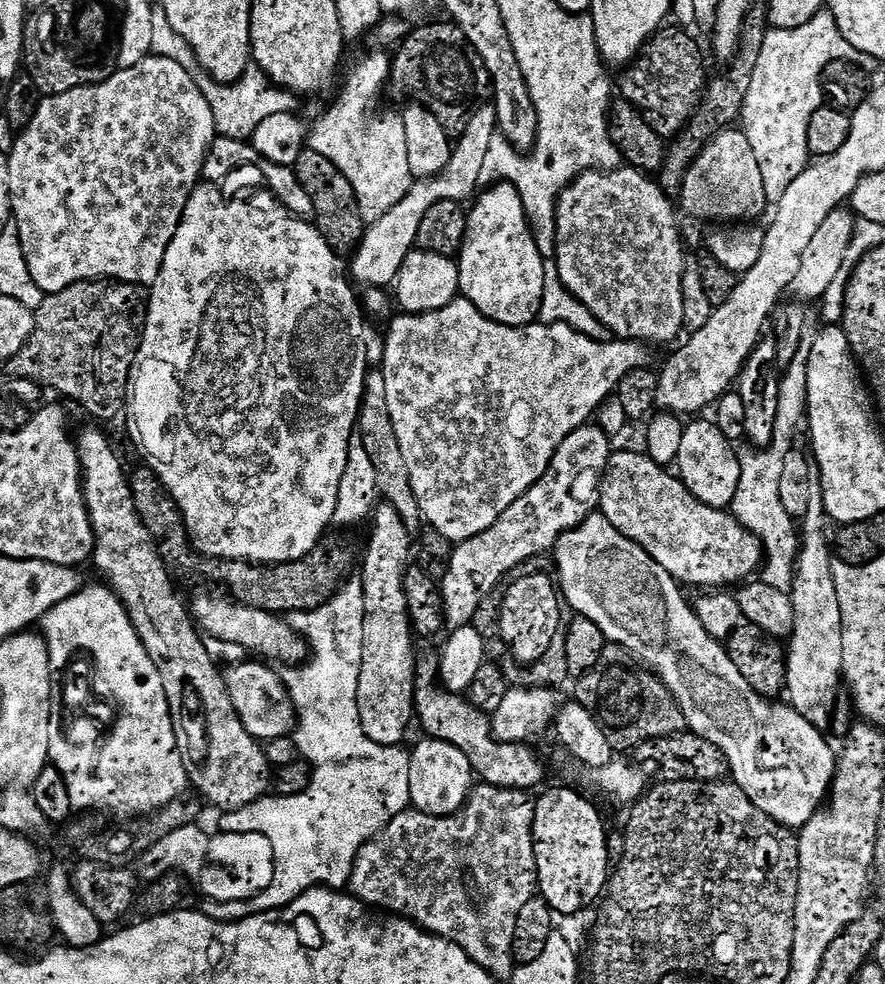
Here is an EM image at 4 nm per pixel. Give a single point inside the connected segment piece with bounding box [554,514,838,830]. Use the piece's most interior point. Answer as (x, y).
(783, 763)

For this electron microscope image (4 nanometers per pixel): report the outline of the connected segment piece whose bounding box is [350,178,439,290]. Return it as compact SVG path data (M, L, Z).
M430 178L417 179L412 189L386 215L367 225L364 239L351 253L351 279L357 285L365 284L365 289L368 290L384 290L387 289L387 284L388 287L395 285L396 276L402 270L402 262L417 247L416 240L421 239L420 227L426 210L430 210L430 206L438 201L436 194L432 194Z

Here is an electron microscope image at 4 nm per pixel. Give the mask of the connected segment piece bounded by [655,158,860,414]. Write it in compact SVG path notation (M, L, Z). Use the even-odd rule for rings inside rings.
M820 158L790 185L775 209L777 212L772 225L764 232L764 245L756 265L737 279L740 281L732 294L725 298L724 305L713 316L711 313L701 328L691 333L692 337L673 354L672 361L664 369L659 369L657 409L677 414L700 414L703 408L711 409L737 383L749 356L757 351L759 344L756 343L780 295L788 287L793 287L814 234L818 234L822 222L826 222L830 213L837 211L843 205L840 203L851 197L859 181L836 180L836 160Z

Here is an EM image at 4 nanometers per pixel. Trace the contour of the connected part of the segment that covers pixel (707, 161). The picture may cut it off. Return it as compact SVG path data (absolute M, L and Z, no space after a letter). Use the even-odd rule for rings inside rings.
M728 130L717 136L720 136L717 140L709 139L705 143L680 188L685 210L700 220L720 220L716 222L758 215L766 207L766 199L762 171L750 142L740 130Z

